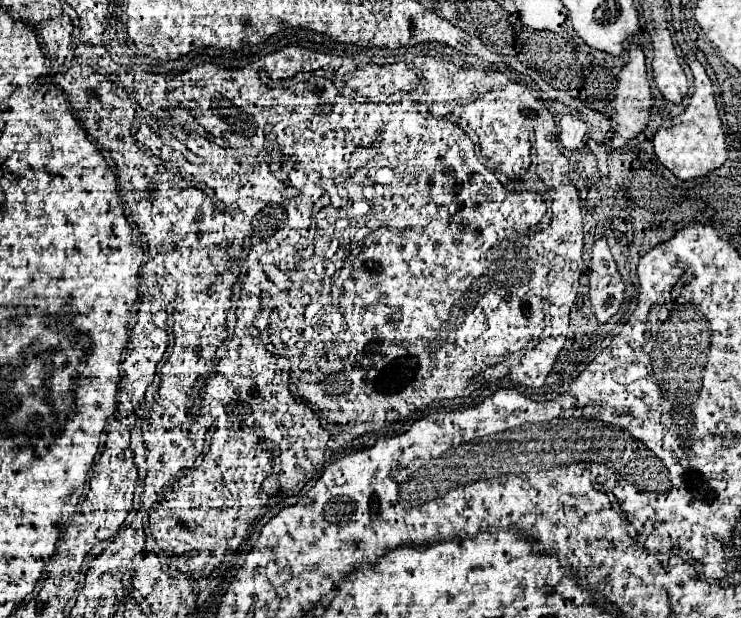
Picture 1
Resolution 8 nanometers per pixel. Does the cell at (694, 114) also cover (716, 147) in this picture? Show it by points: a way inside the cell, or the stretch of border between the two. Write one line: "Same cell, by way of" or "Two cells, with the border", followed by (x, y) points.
Same cell, by way of (710, 138)

